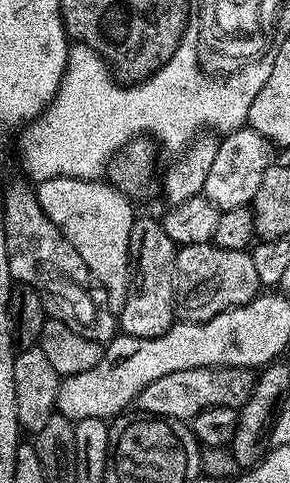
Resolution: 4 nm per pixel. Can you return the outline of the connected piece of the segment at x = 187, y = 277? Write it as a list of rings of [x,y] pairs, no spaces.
[[[213,242],[177,247],[176,315],[181,321],[205,324],[218,314],[246,306],[261,292],[262,285],[251,251],[226,250]]]

